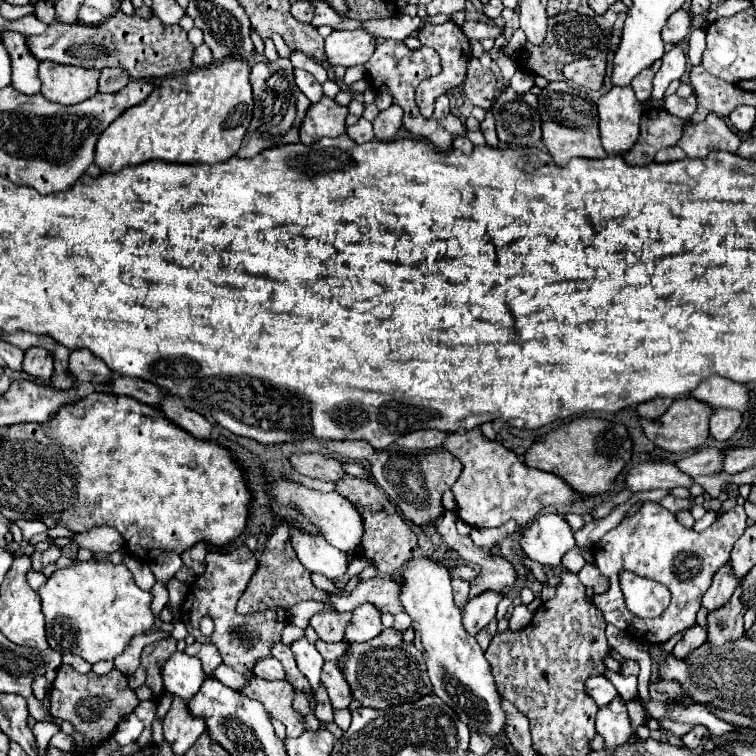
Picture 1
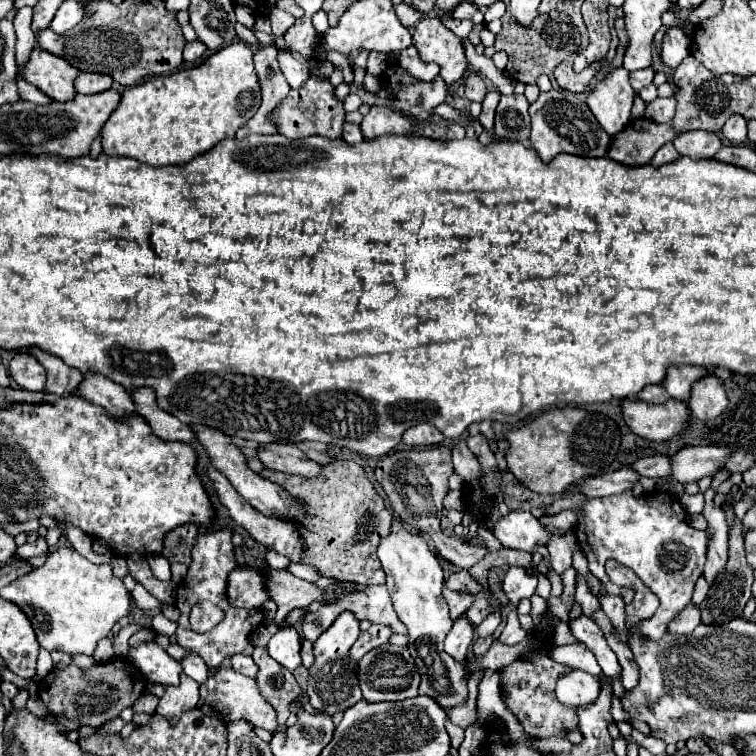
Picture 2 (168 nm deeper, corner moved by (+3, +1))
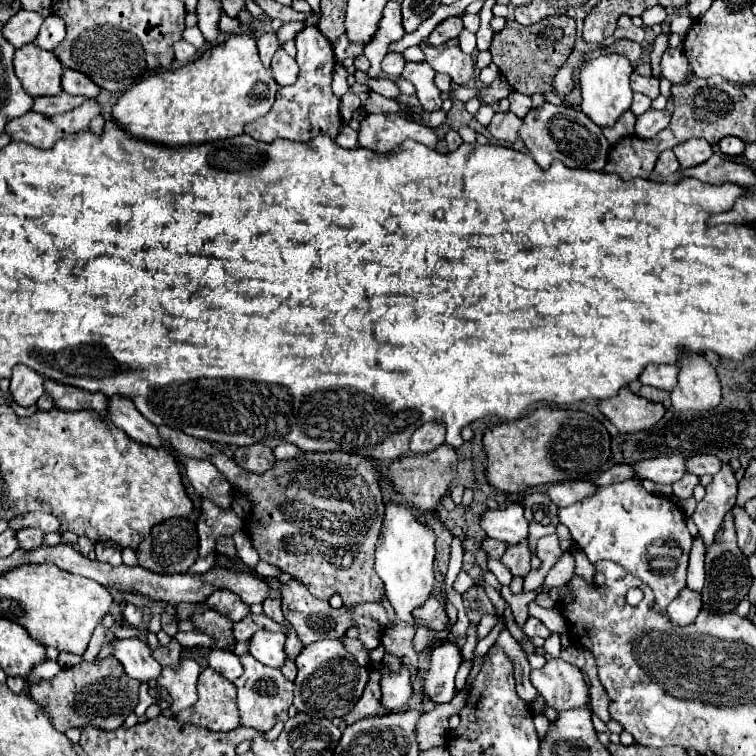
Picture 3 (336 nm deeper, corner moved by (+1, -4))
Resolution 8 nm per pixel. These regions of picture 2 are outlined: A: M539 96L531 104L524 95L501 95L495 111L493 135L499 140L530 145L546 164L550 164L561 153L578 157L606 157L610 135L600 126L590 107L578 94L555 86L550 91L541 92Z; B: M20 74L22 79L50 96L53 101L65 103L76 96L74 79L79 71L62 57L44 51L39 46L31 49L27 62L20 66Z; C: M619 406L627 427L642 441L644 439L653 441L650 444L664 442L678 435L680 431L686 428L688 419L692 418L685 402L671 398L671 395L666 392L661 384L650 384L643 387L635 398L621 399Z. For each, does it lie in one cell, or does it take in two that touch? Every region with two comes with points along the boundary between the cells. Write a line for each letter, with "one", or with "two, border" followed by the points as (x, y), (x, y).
A: two, border (531, 104), (528, 107), (530, 117), (529, 144)
B: one
C: two, border (636, 397), (654, 403), (664, 402), (670, 398)

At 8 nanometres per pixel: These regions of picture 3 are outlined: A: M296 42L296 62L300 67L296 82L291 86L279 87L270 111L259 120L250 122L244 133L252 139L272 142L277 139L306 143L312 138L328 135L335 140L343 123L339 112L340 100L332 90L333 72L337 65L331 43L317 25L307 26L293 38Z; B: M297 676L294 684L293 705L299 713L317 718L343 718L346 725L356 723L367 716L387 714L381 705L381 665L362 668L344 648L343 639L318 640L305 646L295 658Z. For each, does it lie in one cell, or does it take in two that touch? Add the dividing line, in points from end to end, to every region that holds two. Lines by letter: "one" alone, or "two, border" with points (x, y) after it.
A: one
B: two, border (370, 668), (360, 697), (351, 707), (351, 710), (342, 717)

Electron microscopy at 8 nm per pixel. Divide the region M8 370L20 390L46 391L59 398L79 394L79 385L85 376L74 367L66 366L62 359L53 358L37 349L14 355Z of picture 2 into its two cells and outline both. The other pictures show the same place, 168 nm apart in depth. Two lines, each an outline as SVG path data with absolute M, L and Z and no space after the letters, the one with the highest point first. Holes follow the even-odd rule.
M32 349L31 355L34 355L46 370L46 392L58 395L59 398L67 396L67 394L79 394L79 385L83 383L85 375L74 370L74 367L66 366L62 359L53 358L50 354L43 354L41 350Z
M31 351L14 355L8 367L9 375L17 383L20 390L45 391L46 370Z

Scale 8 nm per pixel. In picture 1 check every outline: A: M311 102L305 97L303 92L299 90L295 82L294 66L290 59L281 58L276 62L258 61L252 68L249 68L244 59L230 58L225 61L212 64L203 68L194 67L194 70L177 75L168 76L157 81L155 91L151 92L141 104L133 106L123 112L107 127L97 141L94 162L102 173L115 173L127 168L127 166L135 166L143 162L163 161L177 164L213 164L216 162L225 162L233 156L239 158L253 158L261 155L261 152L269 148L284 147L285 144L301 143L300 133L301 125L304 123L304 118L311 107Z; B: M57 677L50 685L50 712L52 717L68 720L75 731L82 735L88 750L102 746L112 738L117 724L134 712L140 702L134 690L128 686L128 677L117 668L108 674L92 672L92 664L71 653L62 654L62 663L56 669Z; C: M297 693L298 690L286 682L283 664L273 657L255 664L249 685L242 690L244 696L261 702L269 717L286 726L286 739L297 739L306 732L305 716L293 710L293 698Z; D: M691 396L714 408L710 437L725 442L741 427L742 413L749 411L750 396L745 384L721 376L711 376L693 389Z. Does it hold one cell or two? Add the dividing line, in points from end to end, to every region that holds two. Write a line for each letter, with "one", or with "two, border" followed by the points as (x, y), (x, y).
A: two, border (250, 68), (249, 83), (253, 101), (252, 116), (236, 155)
B: two, border (62, 663), (68, 663), (76, 671), (83, 674), (91, 671)
C: two, border (253, 676), (269, 680), (285, 679)
D: two, border (714, 409), (726, 407), (736, 409), (741, 413)

